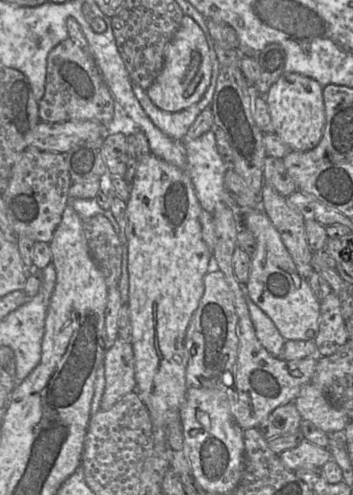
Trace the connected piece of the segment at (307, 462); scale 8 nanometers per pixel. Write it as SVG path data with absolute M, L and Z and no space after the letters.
M308 441L283 451L279 457L284 467L291 471L299 468L322 468L324 464L332 460L328 448L319 447Z

